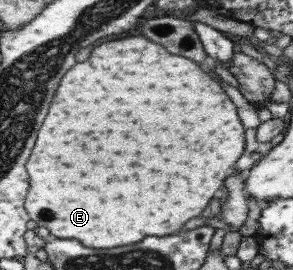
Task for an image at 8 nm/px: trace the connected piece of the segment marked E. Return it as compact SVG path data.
M141 36L103 42L97 48L93 48L93 52L85 62L73 64L55 90L49 112L37 132L37 140L31 150L31 156L25 162L25 170L29 174L29 192L23 203L25 212L37 226L47 228L50 237L75 238L85 248L115 248L115 246L135 244L145 236L167 236L179 230L189 218L201 214L201 210L213 198L215 190L223 184L227 170L235 164L235 160L243 152L243 142L245 142L243 134L245 132L241 128L237 110L231 104L231 100L223 94L221 86L213 82L205 72L201 72L199 66L195 66L191 60L183 56L173 56L165 52L159 44L153 44Z

